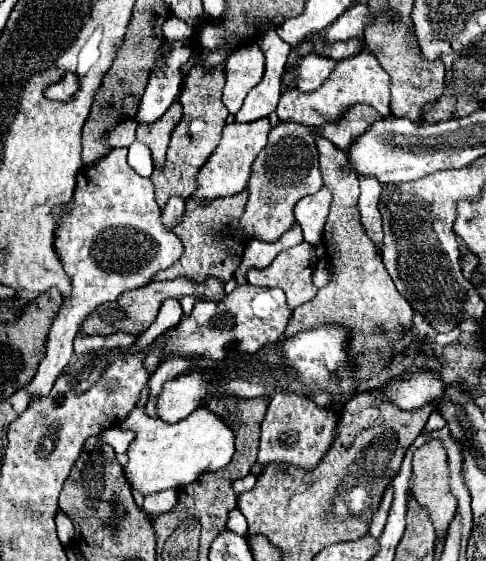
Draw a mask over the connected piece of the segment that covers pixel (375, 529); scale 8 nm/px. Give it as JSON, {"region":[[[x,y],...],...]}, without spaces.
{"region":[[[387,486],[381,502],[379,502],[379,508],[373,512],[373,518],[371,518],[371,524],[369,524],[369,534],[373,538],[379,538],[383,528],[385,528],[385,522],[387,522],[387,514],[389,514],[389,508],[391,508],[391,500],[393,500],[393,490],[391,486]]]}

